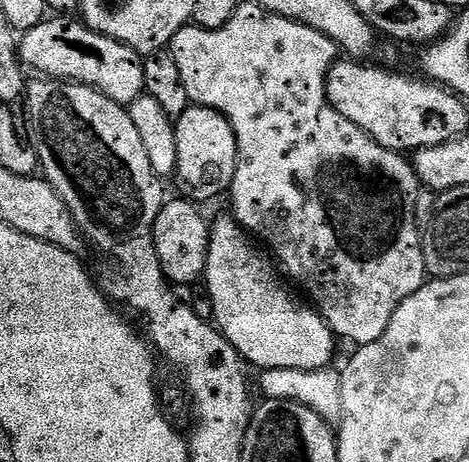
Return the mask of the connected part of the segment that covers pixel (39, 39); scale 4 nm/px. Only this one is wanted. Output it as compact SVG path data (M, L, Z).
M74 17L43 19L40 25L28 29L21 36L18 53L23 64L31 72L38 71L34 73L39 76L86 83L123 105L137 101L146 89L143 56L112 37L101 35Z

